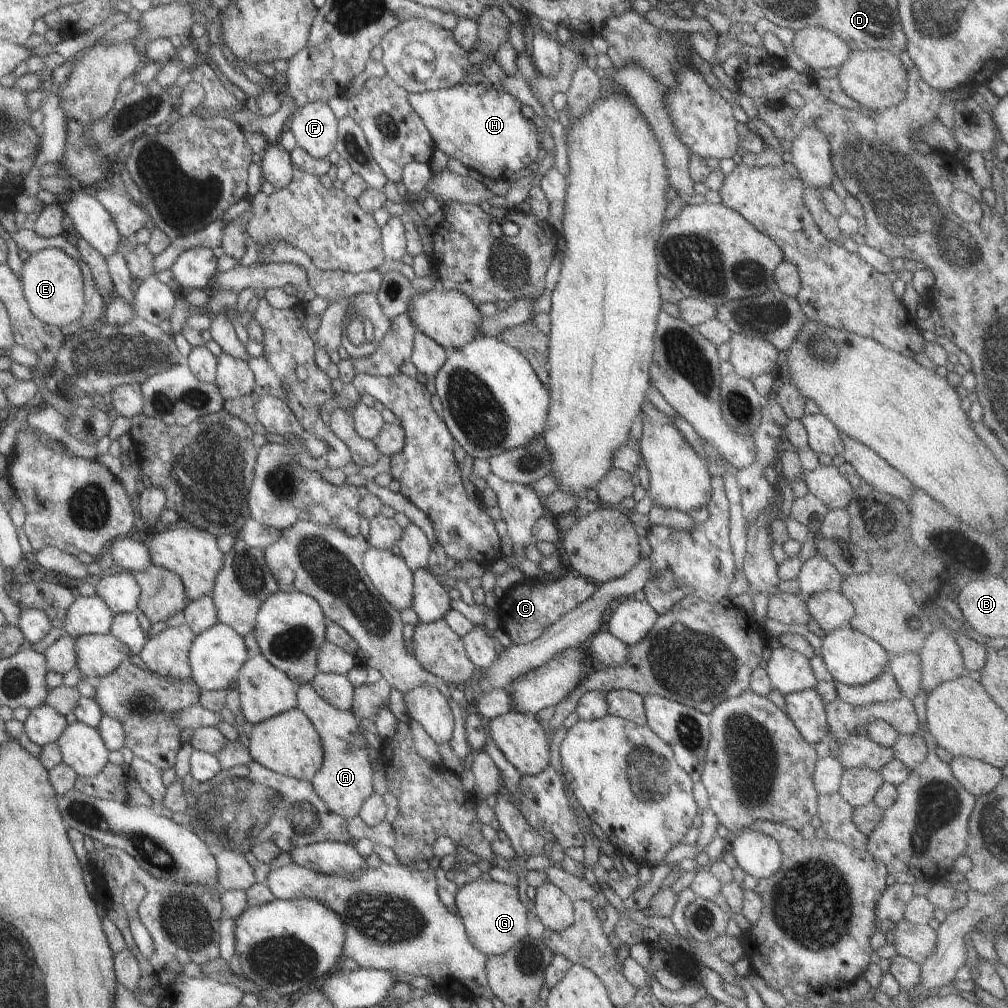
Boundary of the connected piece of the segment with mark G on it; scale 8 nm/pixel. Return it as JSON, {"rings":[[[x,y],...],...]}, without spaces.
{"rings":[[[493,880],[467,881],[454,894],[456,913],[462,920],[469,944],[484,955],[499,955],[526,935],[525,906],[517,897],[516,886]]]}

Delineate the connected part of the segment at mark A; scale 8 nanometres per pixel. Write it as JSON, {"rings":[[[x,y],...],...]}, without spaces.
{"rings":[[[309,683],[298,686],[296,707],[309,719],[322,744],[322,763],[310,780],[311,786],[329,811],[349,820],[357,815],[361,803],[373,792],[371,789],[373,770],[367,755],[369,752],[363,746],[367,743],[360,731],[364,728],[351,710],[342,711],[327,704],[317,696]]]}

